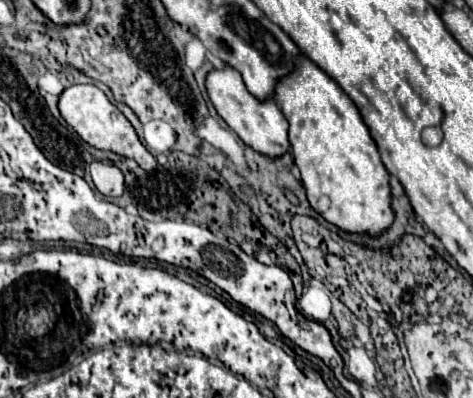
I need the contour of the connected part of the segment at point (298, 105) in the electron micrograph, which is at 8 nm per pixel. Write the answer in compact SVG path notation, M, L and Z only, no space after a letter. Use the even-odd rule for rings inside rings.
M298 54L298 64L294 64L292 72L282 80L278 80L274 90L274 100L280 104L282 114L288 120L288 140L292 146L294 164L300 170L300 178L306 188L310 206L330 224L346 232L366 232L372 236L384 232L394 220L394 210L390 206L388 170L384 168L378 148L354 102L330 76L326 76L326 72L322 72L304 54Z

